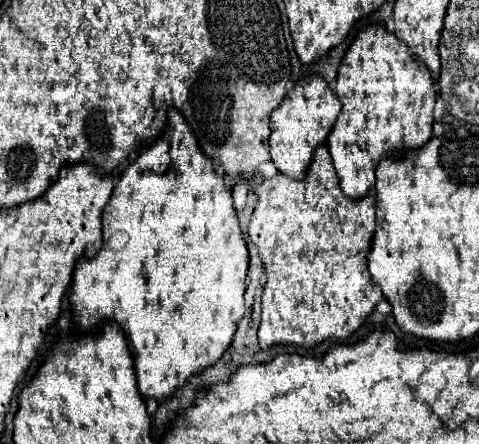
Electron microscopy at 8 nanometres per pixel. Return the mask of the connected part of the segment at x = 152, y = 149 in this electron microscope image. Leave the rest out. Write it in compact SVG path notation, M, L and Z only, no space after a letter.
M169 108L169 124L165 126L165 132L153 144L145 146L145 150L137 156L137 160L131 162L131 166L121 174L107 206L101 212L101 222L103 222L101 250L93 258L83 256L77 262L77 268L73 272L73 288L71 288L71 296L69 296L71 306L73 306L73 328L75 330L77 328L91 330L105 320L115 320L123 328L123 332L129 340L129 350L134 360L139 392L143 394L143 398L151 396L155 400L163 400L171 392L175 392L177 386L183 386L191 374L201 372L203 368L215 364L223 356L223 352L227 350L227 346L233 340L237 322L241 320L241 316L247 310L245 302L243 302L243 294L245 294L245 274L247 274L247 266L249 266L249 250L243 240L243 232L239 228L237 212L233 208L231 188L225 184L223 178L217 176L213 162L201 152L201 148L197 148L197 138L193 136L193 130L185 124L185 118L181 116L181 112L177 112L175 108Z

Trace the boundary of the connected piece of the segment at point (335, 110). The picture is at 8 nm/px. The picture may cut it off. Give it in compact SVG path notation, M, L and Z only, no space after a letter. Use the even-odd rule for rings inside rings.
M313 74L301 78L293 86L293 90L285 96L285 100L271 112L269 152L277 170L285 176L301 180L305 176L307 164L311 162L315 148L327 140L327 134L331 132L339 112L341 112L339 98L321 76Z

